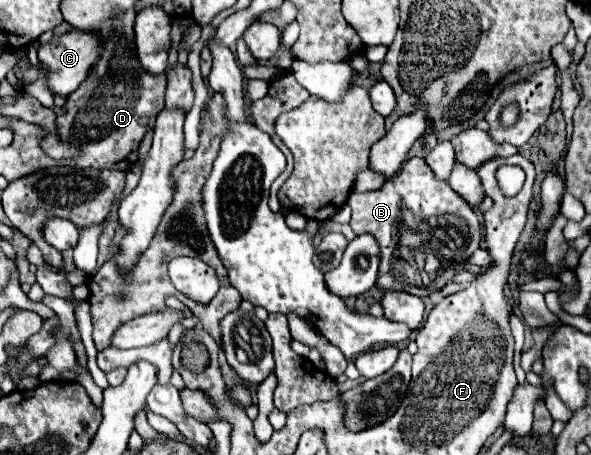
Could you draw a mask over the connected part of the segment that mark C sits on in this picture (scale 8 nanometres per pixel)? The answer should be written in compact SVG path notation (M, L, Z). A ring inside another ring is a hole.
M72 30L66 36L54 36L50 42L46 42L44 46L38 48L38 62L42 68L46 68L48 72L42 74L38 68L30 68L24 72L22 76L22 86L30 86L34 84L38 78L46 78L46 86L54 96L68 96L72 94L88 76L90 66L98 60L100 56L100 40L98 36L90 34L90 32L80 32L80 30Z

